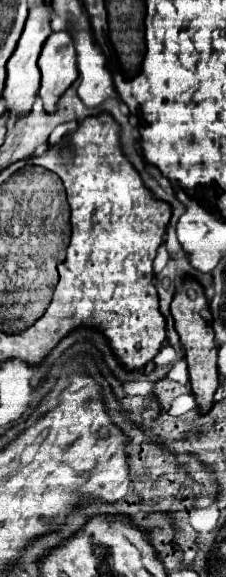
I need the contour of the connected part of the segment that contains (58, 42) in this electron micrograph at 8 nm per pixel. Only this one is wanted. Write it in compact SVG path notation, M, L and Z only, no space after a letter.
M54 32L38 58L38 66L42 72L40 98L44 102L44 110L48 114L56 112L56 104L60 96L74 84L78 78L76 66L76 50L68 32Z

